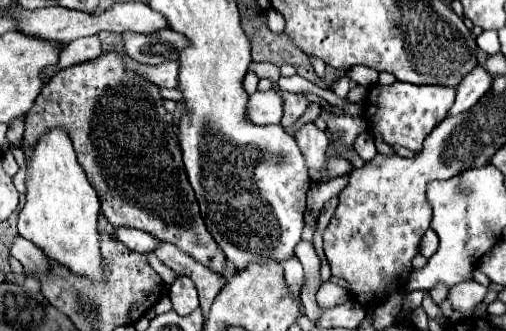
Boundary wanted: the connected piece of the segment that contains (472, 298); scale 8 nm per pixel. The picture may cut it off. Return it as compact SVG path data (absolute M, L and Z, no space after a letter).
M466 281L466 283L460 283L460 285L454 285L450 291L448 291L448 301L452 303L452 309L458 309L462 311L464 315L472 315L476 305L484 299L488 287L476 283L476 281Z

